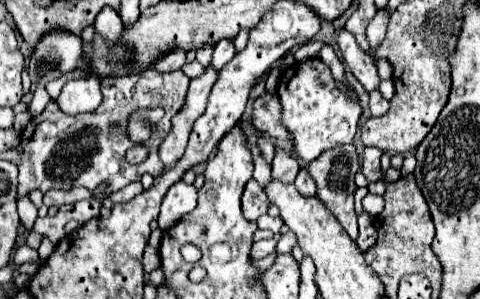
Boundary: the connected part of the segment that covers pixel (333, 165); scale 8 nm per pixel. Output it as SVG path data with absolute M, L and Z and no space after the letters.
M344 145L344 147L334 147L332 151L326 151L312 163L308 163L308 171L312 179L318 185L318 197L324 201L324 205L336 215L340 225L346 229L348 237L356 241L358 237L358 225L356 225L356 211L354 211L354 175L360 171L360 161L358 161L358 151L354 145Z

